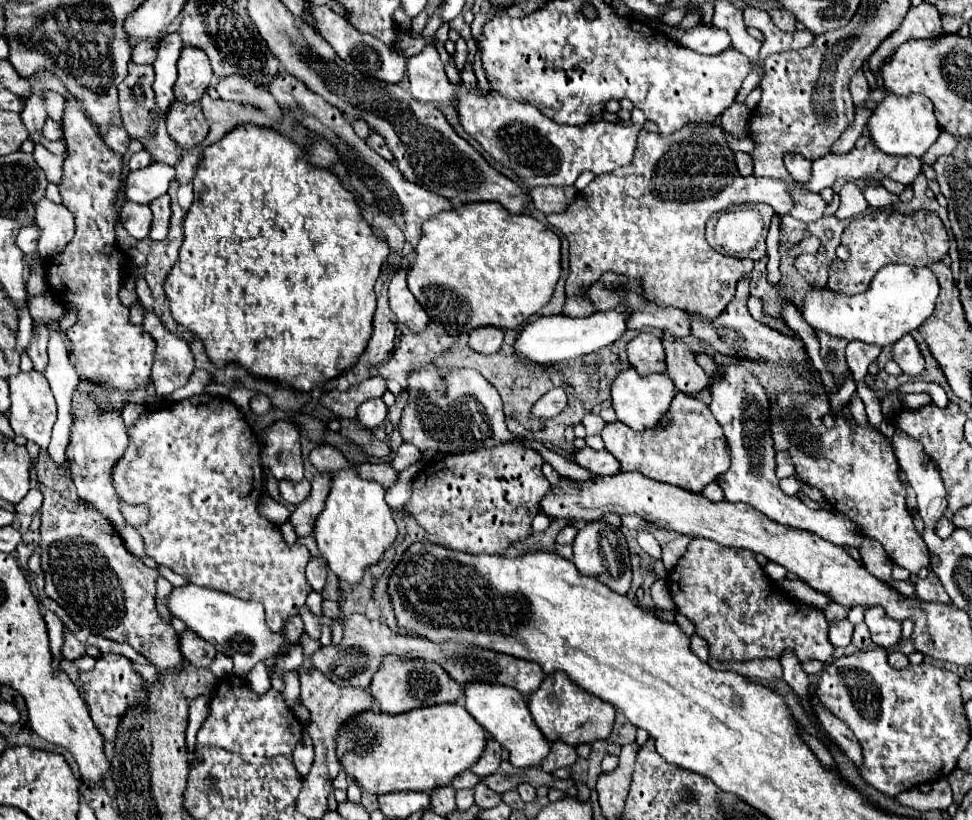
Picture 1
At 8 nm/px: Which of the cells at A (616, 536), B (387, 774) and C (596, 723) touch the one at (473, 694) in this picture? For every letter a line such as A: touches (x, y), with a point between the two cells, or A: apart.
A: apart
B: touches (474, 719)
C: touches (536, 722)

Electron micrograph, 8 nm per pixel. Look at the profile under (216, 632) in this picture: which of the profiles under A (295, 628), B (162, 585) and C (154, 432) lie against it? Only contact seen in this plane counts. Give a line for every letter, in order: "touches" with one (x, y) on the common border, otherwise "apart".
A: touches (288, 638)
B: touches (167, 601)
C: touches (241, 598)

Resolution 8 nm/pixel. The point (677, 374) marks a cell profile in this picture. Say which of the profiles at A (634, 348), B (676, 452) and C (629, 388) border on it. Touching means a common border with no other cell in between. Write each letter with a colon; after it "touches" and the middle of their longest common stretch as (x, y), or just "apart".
A: touches (665, 355)
B: touches (684, 392)
C: touches (671, 380)

